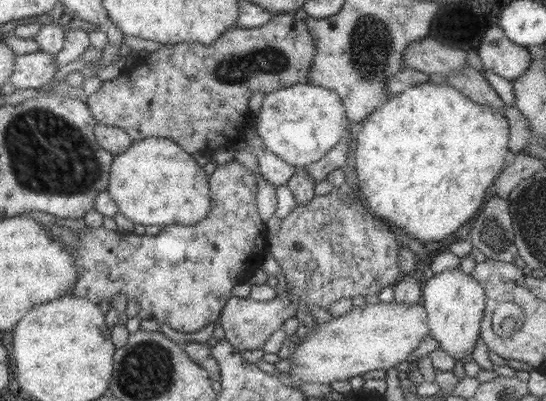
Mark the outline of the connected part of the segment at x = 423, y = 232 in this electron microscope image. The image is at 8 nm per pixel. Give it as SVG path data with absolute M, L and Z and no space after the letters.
M430 82L418 83L414 86L407 87L403 92L396 95L391 95L381 105L373 111L363 123L356 126L354 130L355 135L355 152L353 161L355 168L349 172L349 181L357 189L359 199L363 199L363 203L367 203L369 211L373 211L377 217L381 217L381 221L395 225L403 231L407 231L409 236L413 236L423 243L436 242L445 239L457 231L457 229L465 230L473 220L479 205L483 202L483 197L487 193L487 189L493 185L493 181L501 174L501 167L505 161L505 154L507 153L507 144L509 143L509 125L507 119L501 110L489 109L489 107L479 106L479 103L467 99L461 95L453 87L448 86L447 83L431 84Z

